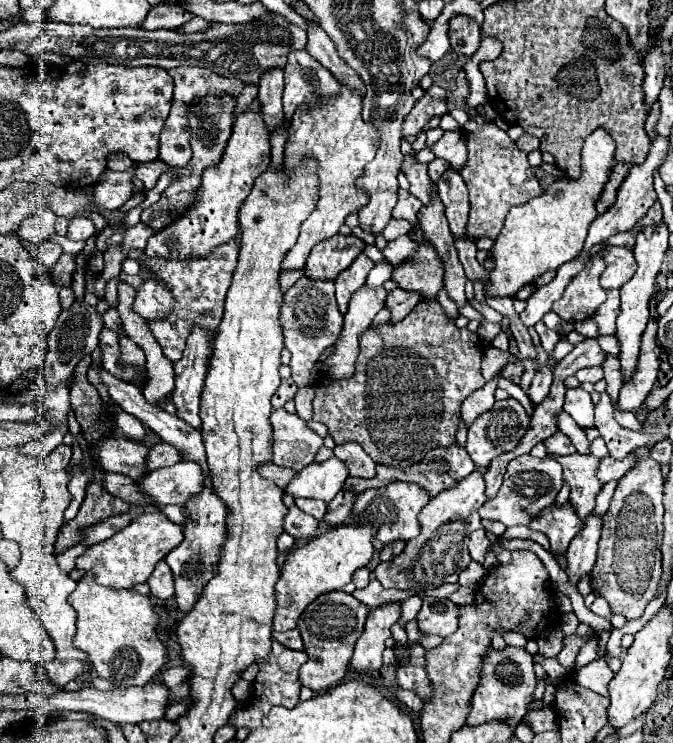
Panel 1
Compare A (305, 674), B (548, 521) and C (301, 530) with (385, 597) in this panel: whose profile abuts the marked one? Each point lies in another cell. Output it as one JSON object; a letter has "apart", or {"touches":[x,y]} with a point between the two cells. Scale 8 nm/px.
{"A":{"touches":[360,601]},"B":"apart","C":"apart"}

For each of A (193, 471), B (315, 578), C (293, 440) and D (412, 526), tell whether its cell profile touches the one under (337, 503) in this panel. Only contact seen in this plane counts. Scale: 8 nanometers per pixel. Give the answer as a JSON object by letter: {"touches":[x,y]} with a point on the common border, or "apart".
{"A":"apart","B":{"touches":[338,525]},"C":"apart","D":{"touches":[353,505]}}

